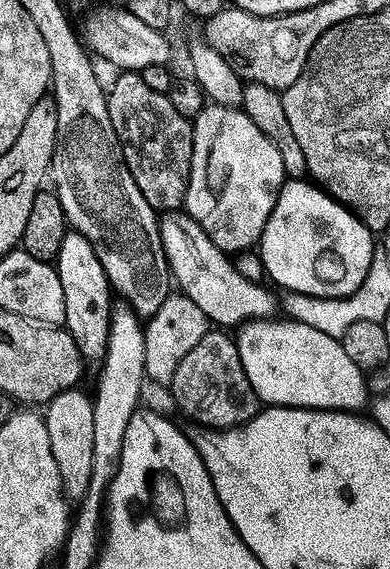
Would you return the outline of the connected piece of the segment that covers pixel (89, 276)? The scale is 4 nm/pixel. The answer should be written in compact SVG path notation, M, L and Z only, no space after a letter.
M68 232L60 244L56 269L60 276L60 288L64 288L64 328L72 340L76 340L76 348L80 348L83 363L87 367L101 367L106 357L106 336L112 309L112 287L106 279L104 268L92 244L88 244L84 236Z

